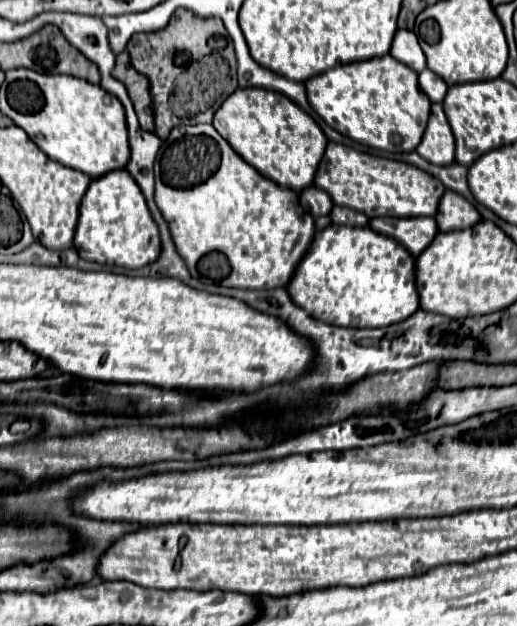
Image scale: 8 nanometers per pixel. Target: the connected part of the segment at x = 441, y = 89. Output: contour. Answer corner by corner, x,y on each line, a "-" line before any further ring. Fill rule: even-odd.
425,68
419,74
419,86
429,96
431,102
443,102
445,94
447,94
447,84
435,72
431,72
429,68

